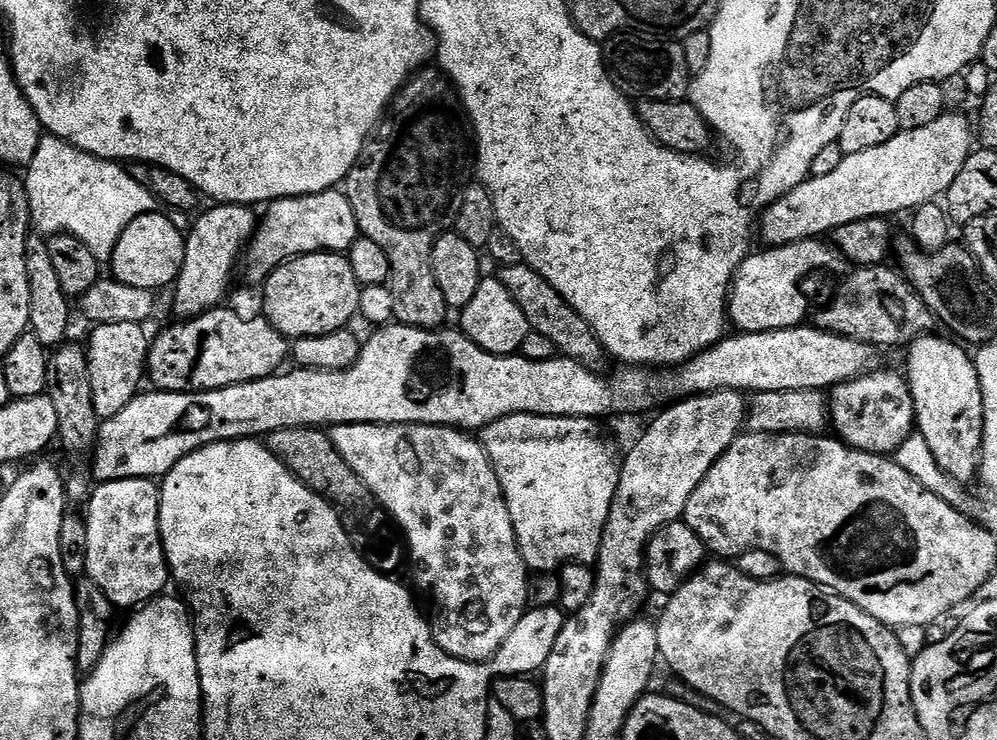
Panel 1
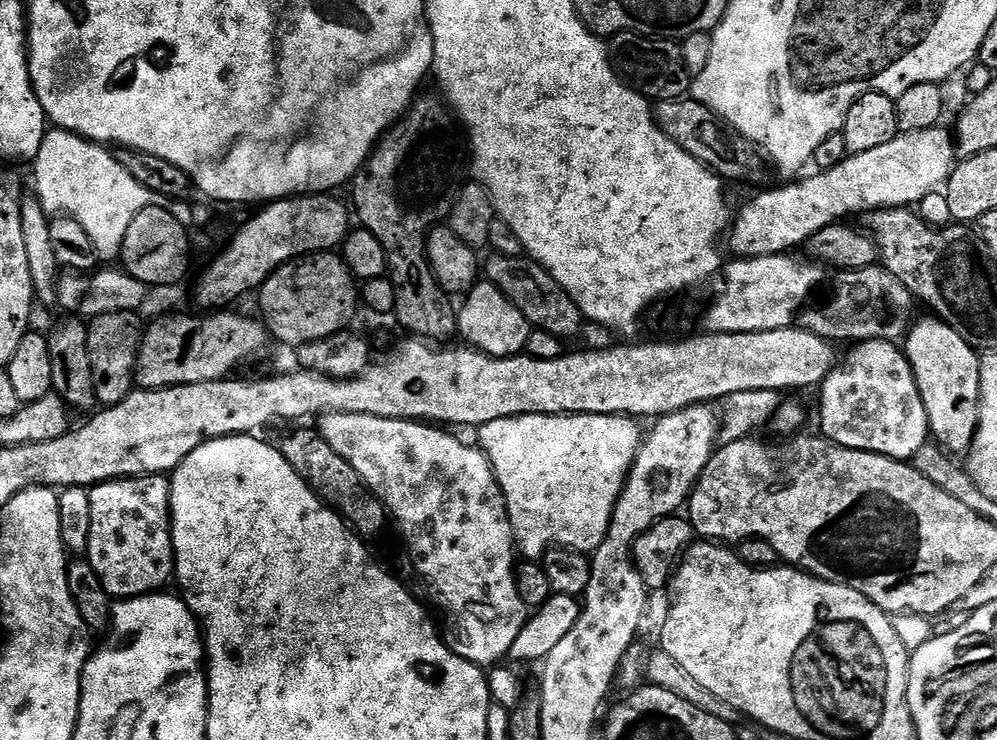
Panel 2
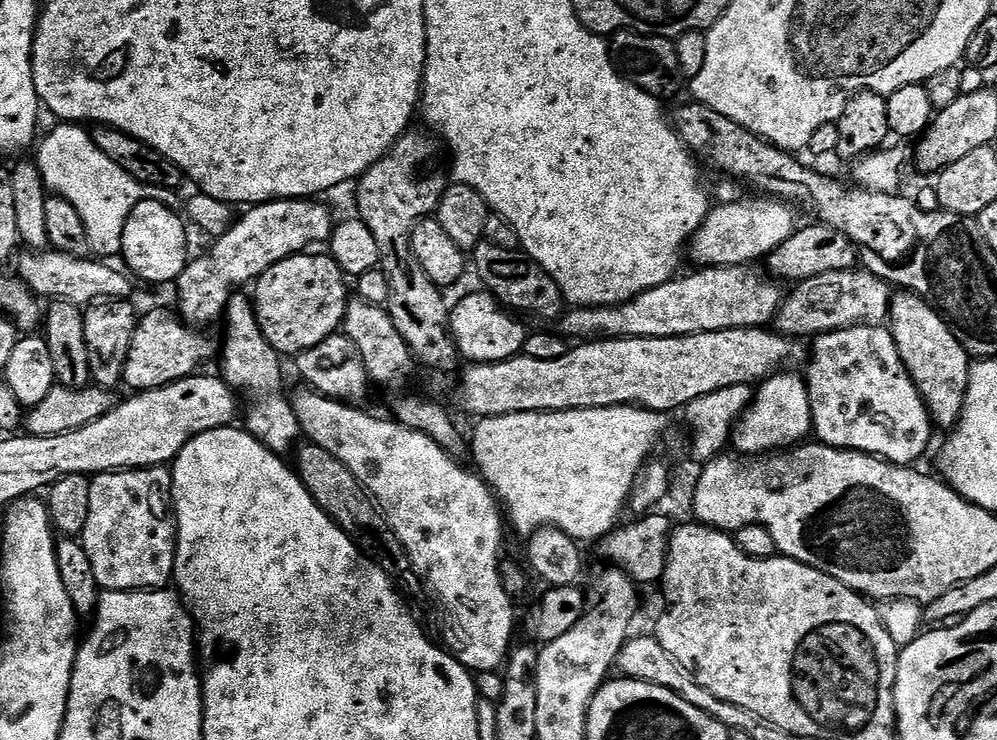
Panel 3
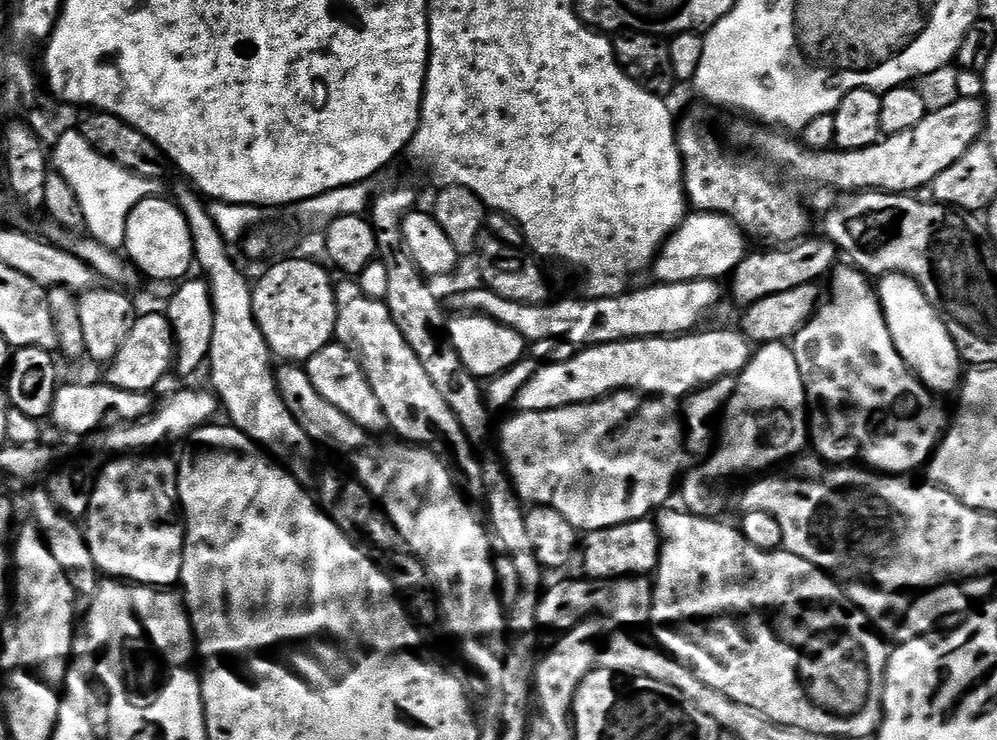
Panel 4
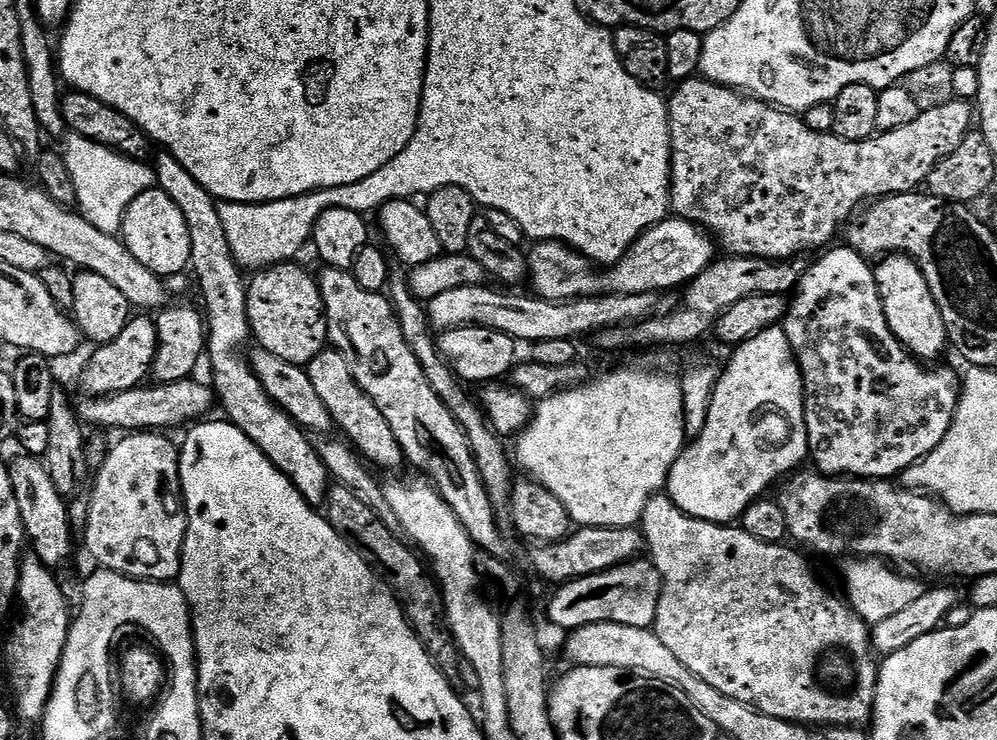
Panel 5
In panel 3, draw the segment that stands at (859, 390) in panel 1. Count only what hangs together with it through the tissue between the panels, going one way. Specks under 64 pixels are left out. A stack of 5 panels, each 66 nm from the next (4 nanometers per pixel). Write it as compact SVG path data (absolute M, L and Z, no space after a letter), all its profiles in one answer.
M859 324L817 336L811 344L812 361L808 364L806 387L815 439L831 448L847 448L850 452L878 456L889 464L915 465L915 460L927 450L932 440L934 425L927 404L898 354L891 331L884 326Z

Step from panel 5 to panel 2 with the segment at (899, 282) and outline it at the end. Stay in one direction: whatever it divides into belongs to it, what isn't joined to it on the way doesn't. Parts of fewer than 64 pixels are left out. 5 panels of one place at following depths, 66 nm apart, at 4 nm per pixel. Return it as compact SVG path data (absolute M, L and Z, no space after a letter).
M935 318L927 319L917 319L907 329L908 341L902 344L902 351L908 357L908 365L912 367L918 400L924 403L923 419L931 439L949 453L962 454L972 443L977 426L981 357L977 349L968 345L949 324Z

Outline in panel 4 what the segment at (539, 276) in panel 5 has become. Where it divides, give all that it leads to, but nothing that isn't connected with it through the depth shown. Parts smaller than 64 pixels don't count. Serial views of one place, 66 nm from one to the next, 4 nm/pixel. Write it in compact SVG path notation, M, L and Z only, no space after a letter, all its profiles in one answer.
M697 212L685 215L684 220L672 231L672 235L665 240L656 259L650 265L650 272L653 272L655 279L661 284L673 284L674 282L690 282L691 280L714 280L719 281L720 276L729 277L736 268L738 262L748 255L750 244L739 226L728 216L719 216L716 212Z

